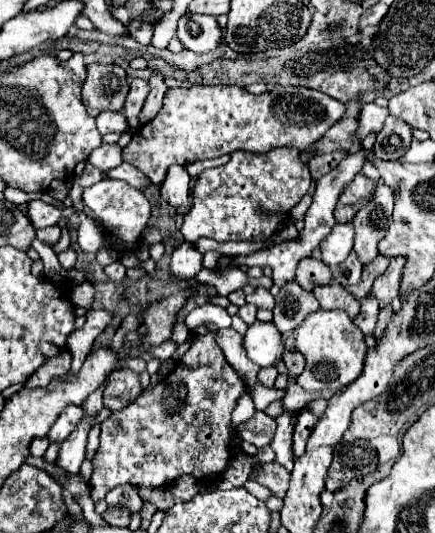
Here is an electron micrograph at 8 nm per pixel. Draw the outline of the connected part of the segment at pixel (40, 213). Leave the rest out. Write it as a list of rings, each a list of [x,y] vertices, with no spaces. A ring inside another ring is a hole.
[[[33,199],[33,201],[29,201],[27,205],[29,205],[27,217],[31,219],[33,227],[37,227],[37,229],[39,229],[39,227],[57,225],[57,223],[59,223],[59,217],[63,217],[63,215],[69,217],[69,211],[67,211],[67,209],[61,211],[61,209],[53,207],[53,205],[49,205],[49,203],[41,201],[41,199]]]

